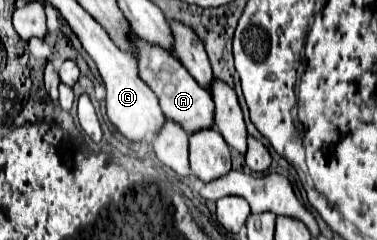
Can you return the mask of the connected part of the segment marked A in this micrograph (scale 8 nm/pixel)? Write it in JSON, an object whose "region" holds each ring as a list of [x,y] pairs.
{"region":[[[144,44],[144,60],[138,60],[140,78],[148,82],[148,86],[160,98],[160,108],[168,116],[168,120],[180,124],[188,134],[194,134],[204,128],[212,128],[214,124],[214,100],[210,92],[204,92],[200,84],[190,76],[190,72],[174,60],[162,48],[152,48],[152,44]]]}

